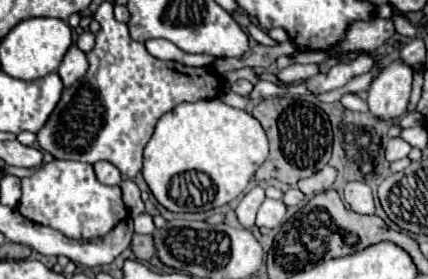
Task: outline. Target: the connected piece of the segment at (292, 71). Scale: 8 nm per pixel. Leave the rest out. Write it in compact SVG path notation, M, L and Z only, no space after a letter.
M291 65L287 69L279 71L279 79L283 83L295 83L295 81L305 81L311 75L319 73L319 65Z

